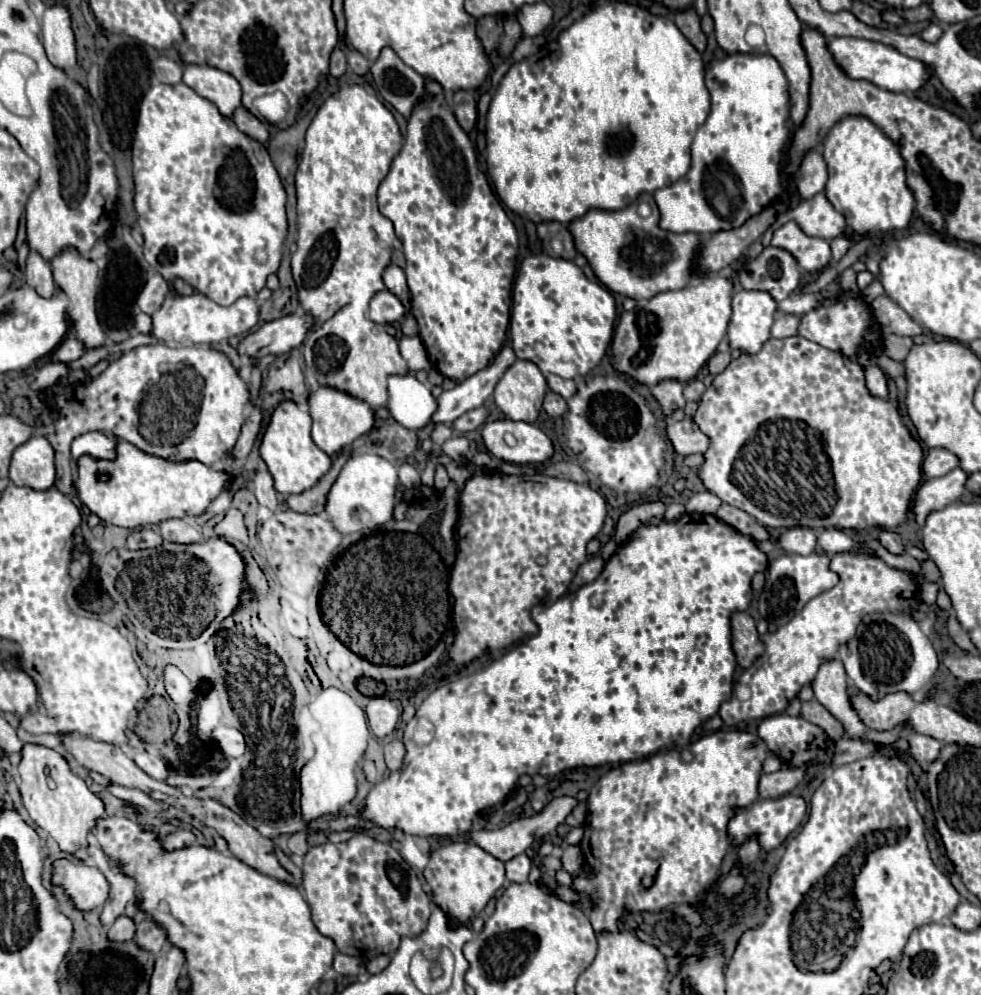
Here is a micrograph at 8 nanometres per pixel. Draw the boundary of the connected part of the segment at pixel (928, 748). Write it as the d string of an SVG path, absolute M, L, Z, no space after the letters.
M913 732L909 736L909 748L911 748L911 756L921 764L929 764L933 762L937 756L939 756L939 750L941 750L941 742L931 738L931 736L925 736L925 734L917 734Z

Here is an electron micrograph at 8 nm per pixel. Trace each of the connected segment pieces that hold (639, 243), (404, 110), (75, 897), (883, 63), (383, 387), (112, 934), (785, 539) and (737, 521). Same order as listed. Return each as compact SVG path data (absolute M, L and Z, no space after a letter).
M645 194L643 202L653 210L647 218L637 214L637 202L633 202L627 210L589 210L583 218L575 218L567 226L577 252L587 258L599 282L613 294L623 294L633 300L649 300L659 292L685 288L695 278L691 262L695 262L701 246L701 234L671 234L661 230L653 196Z
M383 48L371 66L375 88L397 112L411 116L413 106L425 96L425 78L407 66L391 48Z
M69 858L53 862L51 882L63 886L69 902L81 912L101 908L109 894L109 884L95 866L73 862Z
M835 36L835 38L827 40L827 48L833 54L835 64L849 78L873 82L875 86L879 86L883 90L911 94L911 92L917 92L931 74L931 70L923 62L913 60L913 58L897 52L893 46L885 46L881 42L871 42L871 40L863 40L863 38L851 38L851 36Z
M343 306L333 318L311 332L303 342L303 348L305 364L315 370L317 384L343 390L345 394L367 402L373 410L387 404L387 378L391 374L409 374L409 368L399 354L397 340L353 306Z
M119 916L107 932L107 938L111 938L113 942L127 942L133 940L133 936L135 936L135 924L127 916Z
M791 528L779 538L779 544L793 554L811 554L817 550L817 536L811 528Z
M721 504L719 510L715 512L717 518L721 518L723 522L731 524L733 528L737 528L741 534L747 534L751 536L753 540L757 542L763 542L763 540L769 540L769 532L763 524L759 524L755 518L751 518L747 512L731 506L731 504Z

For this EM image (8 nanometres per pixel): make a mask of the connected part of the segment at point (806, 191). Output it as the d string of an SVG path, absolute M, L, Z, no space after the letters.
M817 150L805 154L801 168L797 172L797 192L801 198L811 198L825 190L827 184L827 164Z

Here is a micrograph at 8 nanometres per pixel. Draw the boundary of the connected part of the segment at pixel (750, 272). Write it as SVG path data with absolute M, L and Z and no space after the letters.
M767 246L755 260L751 260L741 272L741 286L745 290L765 290L777 302L785 300L799 288L799 268L793 254Z

